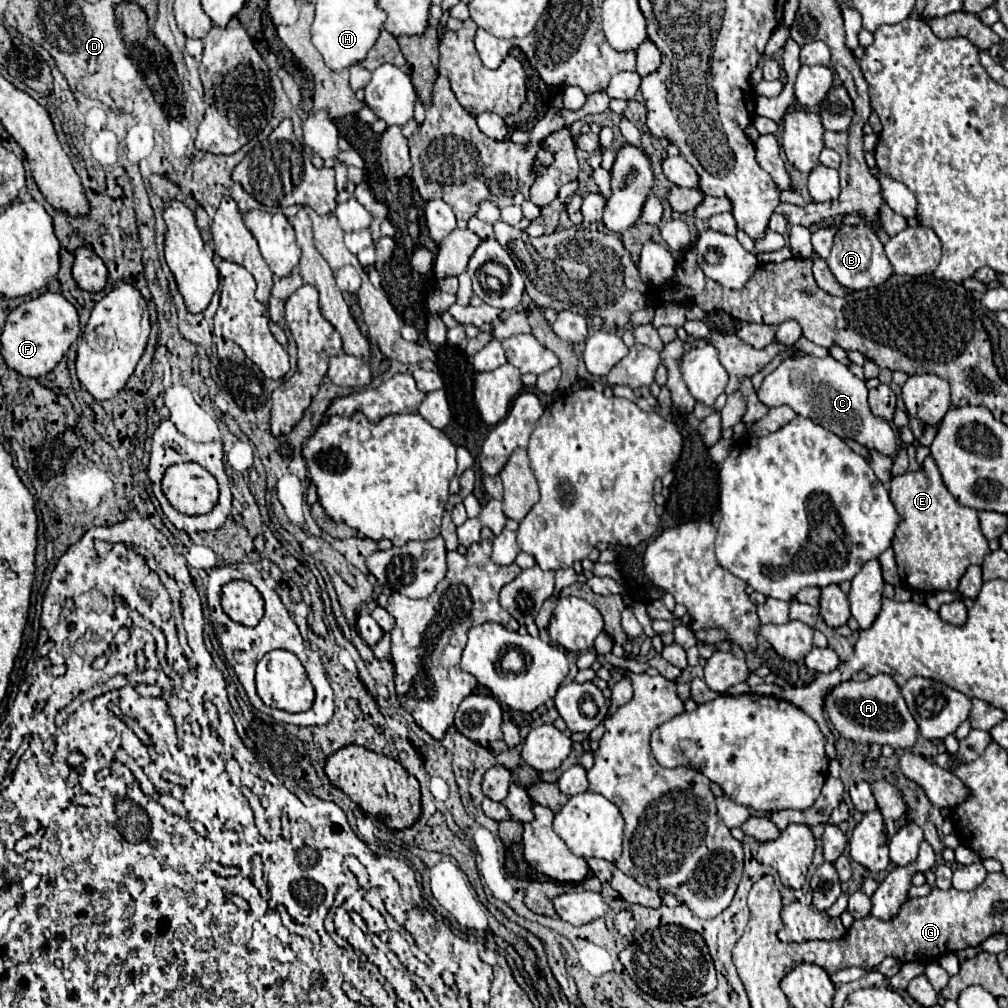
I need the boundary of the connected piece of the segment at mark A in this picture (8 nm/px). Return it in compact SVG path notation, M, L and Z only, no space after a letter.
M877 674L865 682L855 682L855 680L841 682L825 696L823 710L829 716L829 720L833 722L835 730L843 738L853 740L863 746L889 744L895 750L897 748L909 750L919 738L917 724L897 688L897 684L887 674Z

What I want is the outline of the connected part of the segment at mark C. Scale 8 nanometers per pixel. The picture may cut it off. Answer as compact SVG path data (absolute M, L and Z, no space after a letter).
M803 356L799 360L785 358L763 380L757 396L767 408L785 404L793 408L799 416L805 416L815 424L829 428L833 434L841 438L853 438L859 444L877 450L883 456L891 456L897 450L897 434L893 432L893 428L869 410L865 384L859 378L855 378L849 372L849 368L837 362L833 356L827 358Z

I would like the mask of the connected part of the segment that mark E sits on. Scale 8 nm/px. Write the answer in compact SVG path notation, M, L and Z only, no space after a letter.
M931 456L925 458L919 472L905 472L891 480L891 498L903 516L893 550L903 584L911 590L935 592L957 590L961 576L971 564L981 564L991 552L987 538L981 534L977 510L961 506L941 482L939 468Z

